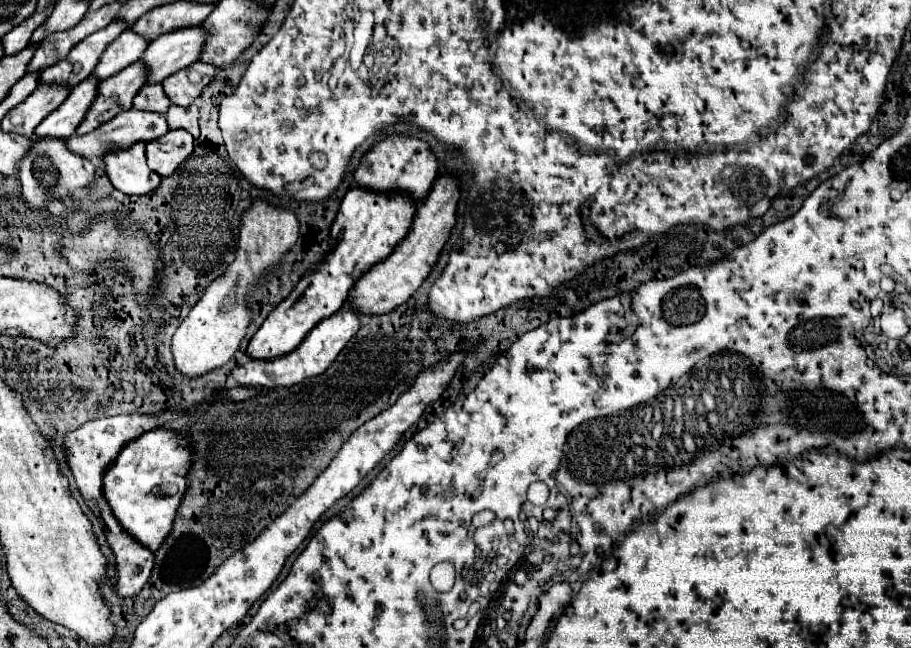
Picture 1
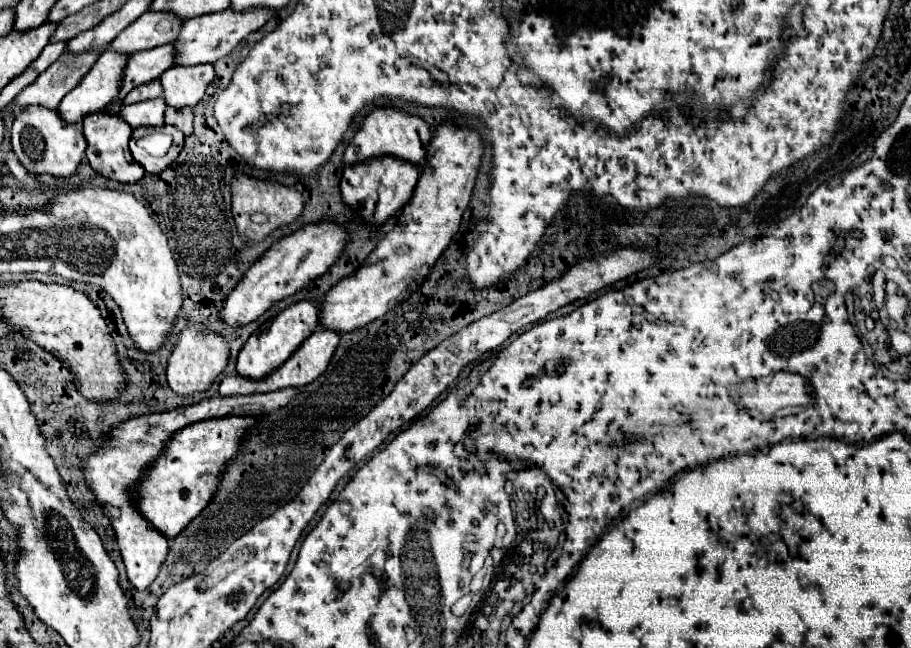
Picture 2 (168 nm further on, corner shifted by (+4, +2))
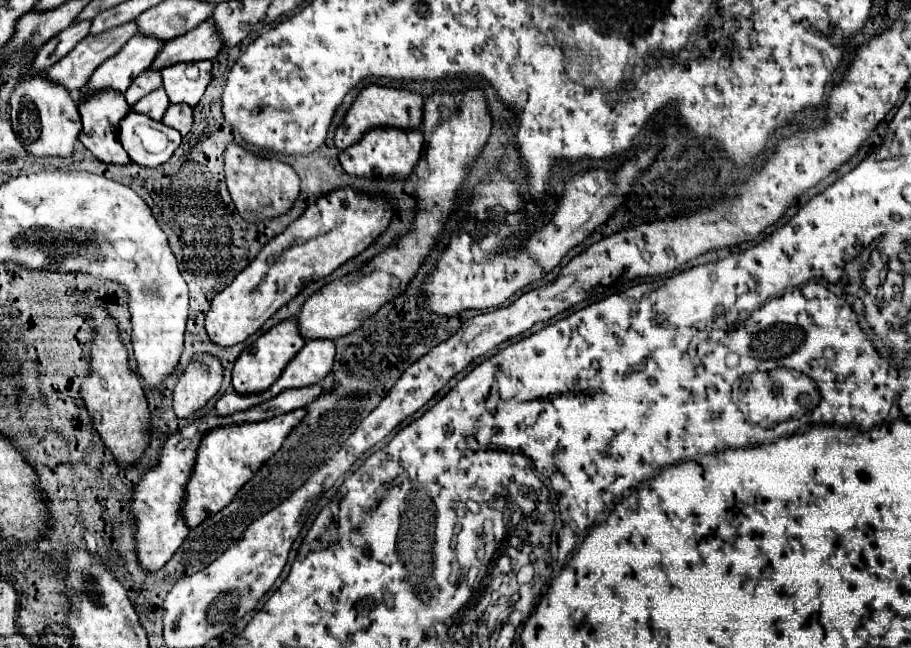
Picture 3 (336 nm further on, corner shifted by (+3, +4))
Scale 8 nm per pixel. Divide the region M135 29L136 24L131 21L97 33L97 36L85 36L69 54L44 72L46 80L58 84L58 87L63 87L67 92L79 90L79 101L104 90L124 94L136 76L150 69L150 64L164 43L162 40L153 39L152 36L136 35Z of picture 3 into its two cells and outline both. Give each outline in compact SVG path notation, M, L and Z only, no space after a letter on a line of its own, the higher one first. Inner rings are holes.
M131 21L122 26L117 26L117 28L97 33L97 36L85 36L69 54L63 56L63 58L55 62L53 66L44 72L46 80L50 83L58 84L58 87L63 87L67 92L80 90L85 86L87 80L92 76L93 71L96 70L100 64L110 56L117 54L117 52L125 46L125 43L127 43L133 35L136 35L135 29L136 24L134 24L134 21Z
M133 35L117 54L107 58L93 71L85 86L79 90L79 101L104 90L124 94L136 76L150 69L163 43L152 36Z

